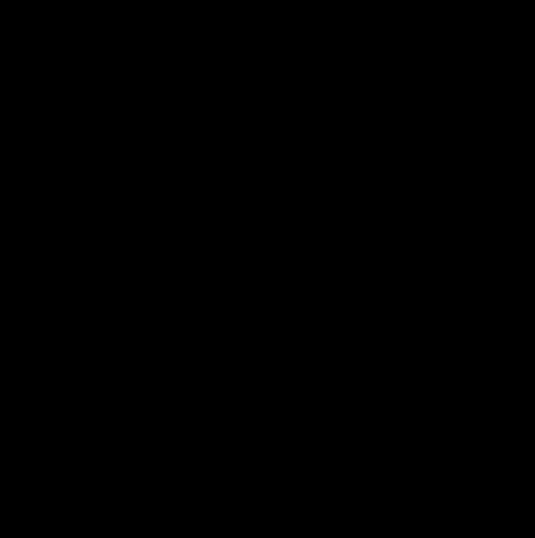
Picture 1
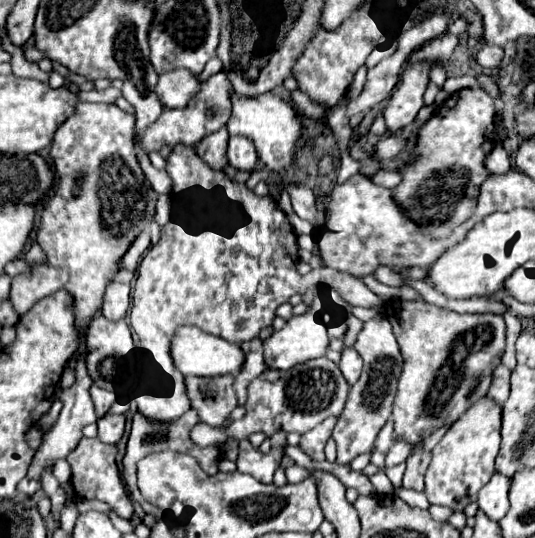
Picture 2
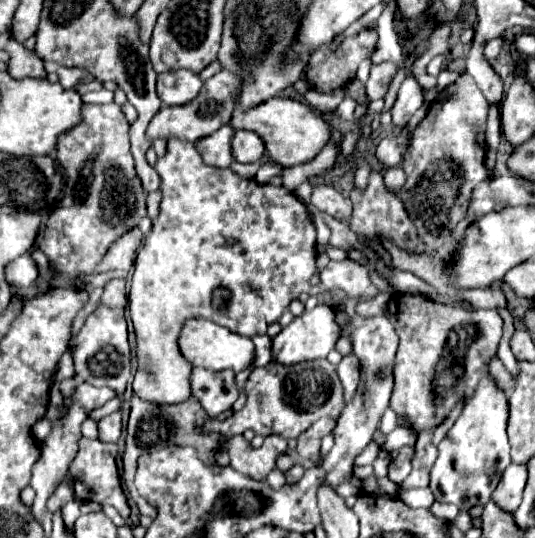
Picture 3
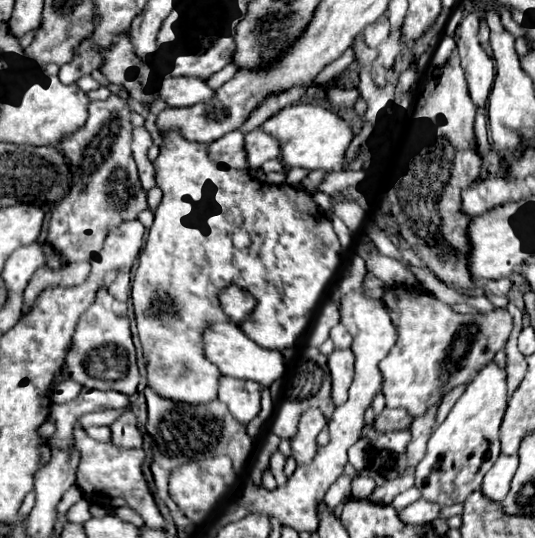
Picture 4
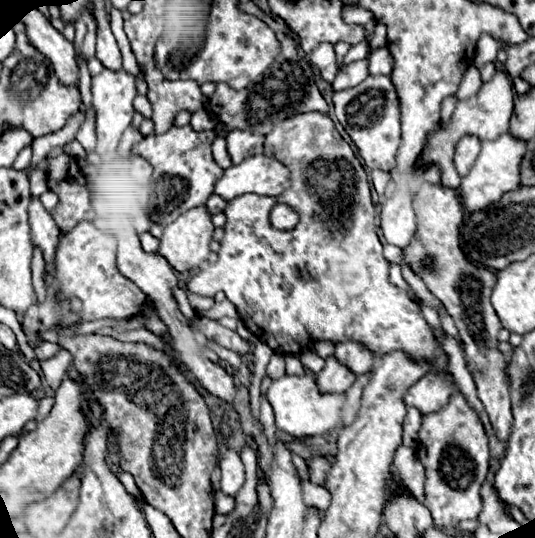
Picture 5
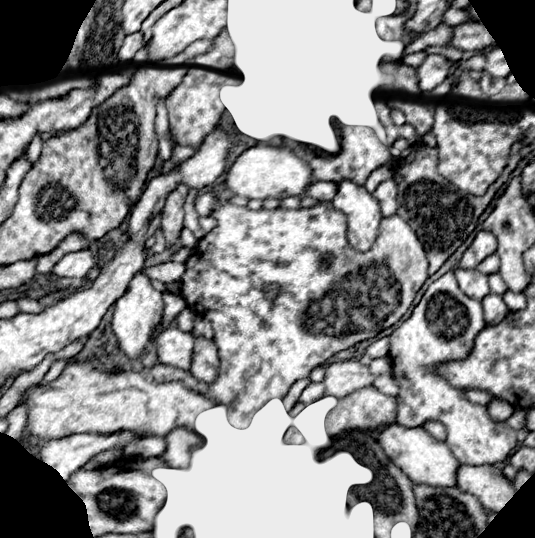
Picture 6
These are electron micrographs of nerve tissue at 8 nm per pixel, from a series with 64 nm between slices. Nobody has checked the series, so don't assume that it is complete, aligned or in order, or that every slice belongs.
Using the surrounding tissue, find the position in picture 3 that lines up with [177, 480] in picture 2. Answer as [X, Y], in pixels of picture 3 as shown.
[171, 474]

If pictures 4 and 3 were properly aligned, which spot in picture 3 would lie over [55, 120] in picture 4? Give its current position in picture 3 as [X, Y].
[56, 126]

